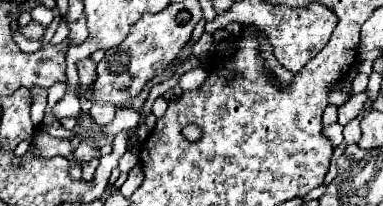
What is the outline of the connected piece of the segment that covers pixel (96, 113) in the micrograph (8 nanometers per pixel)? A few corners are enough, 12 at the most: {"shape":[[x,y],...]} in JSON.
{"shape":[[92,105],[90,117],[104,127],[114,119],[114,105]]}

